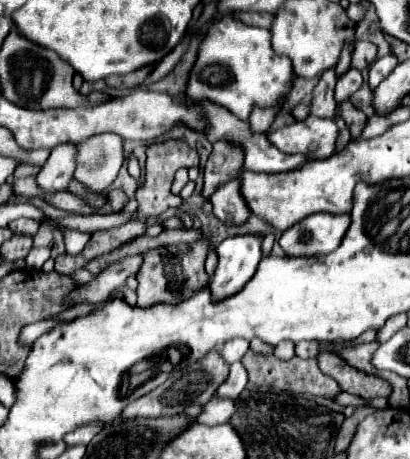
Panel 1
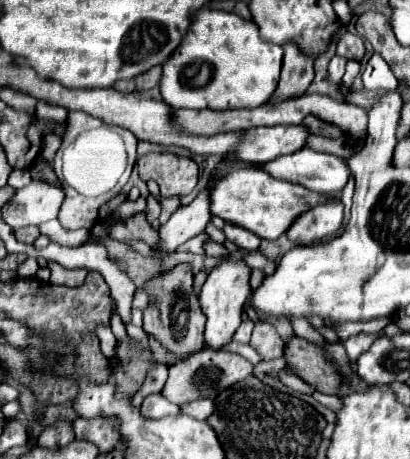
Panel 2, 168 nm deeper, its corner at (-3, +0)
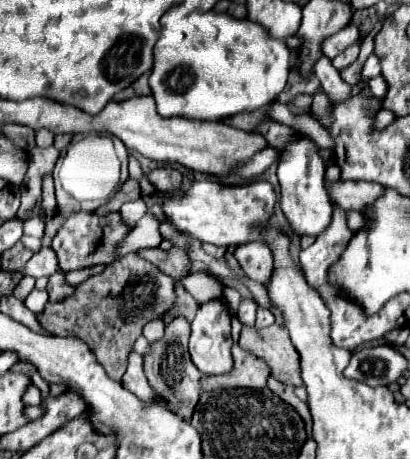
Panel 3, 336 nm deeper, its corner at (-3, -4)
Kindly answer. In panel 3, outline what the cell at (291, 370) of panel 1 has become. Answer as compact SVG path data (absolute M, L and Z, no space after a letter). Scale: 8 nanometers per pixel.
M259 308L259 310L257 310L257 322L255 322L255 328L257 328L257 330L267 328L267 326L271 326L273 322L275 322L275 318L273 318L273 314L271 314L267 308Z

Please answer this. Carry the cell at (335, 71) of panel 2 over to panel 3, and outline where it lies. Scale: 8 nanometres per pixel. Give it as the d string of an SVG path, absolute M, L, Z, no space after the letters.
M359 44L347 48L343 54L339 54L337 58L333 58L331 62L333 62L333 66L335 66L337 70L343 70L343 68L351 66L351 64L357 60L357 56L359 56Z

